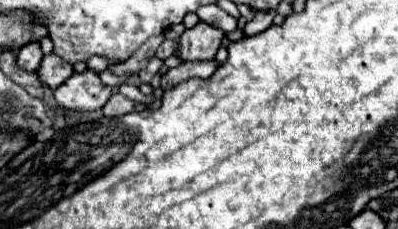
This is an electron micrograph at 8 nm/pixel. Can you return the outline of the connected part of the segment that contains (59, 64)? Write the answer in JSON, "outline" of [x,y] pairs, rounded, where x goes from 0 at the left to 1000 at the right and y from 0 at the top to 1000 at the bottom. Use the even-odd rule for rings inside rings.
{"outline":[[[126,231],[106,258],[106,284],[95,301],[95,336],[106,362],[116,362],[126,389],[141,389],[151,362],[161,362],[186,319],[186,293],[171,284],[156,249],[141,249],[141,231]]]}

